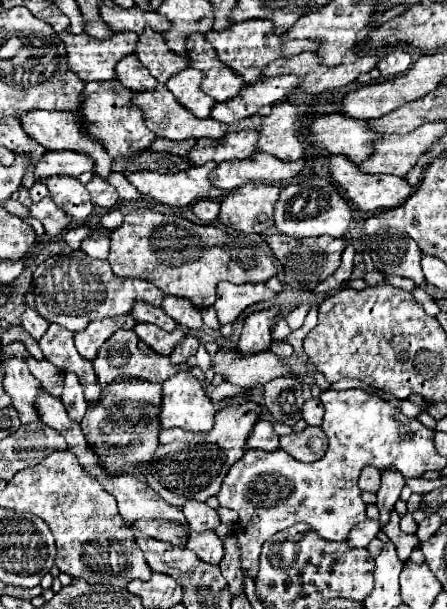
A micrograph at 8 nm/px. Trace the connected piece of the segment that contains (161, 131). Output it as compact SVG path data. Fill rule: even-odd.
M157 84L153 92L141 92L133 96L135 104L145 112L145 120L149 124L149 130L155 132L155 136L169 138L169 140L189 140L189 138L221 138L227 134L223 124L219 124L213 118L197 118L193 116L185 106L177 104L177 98L165 88L165 84Z

